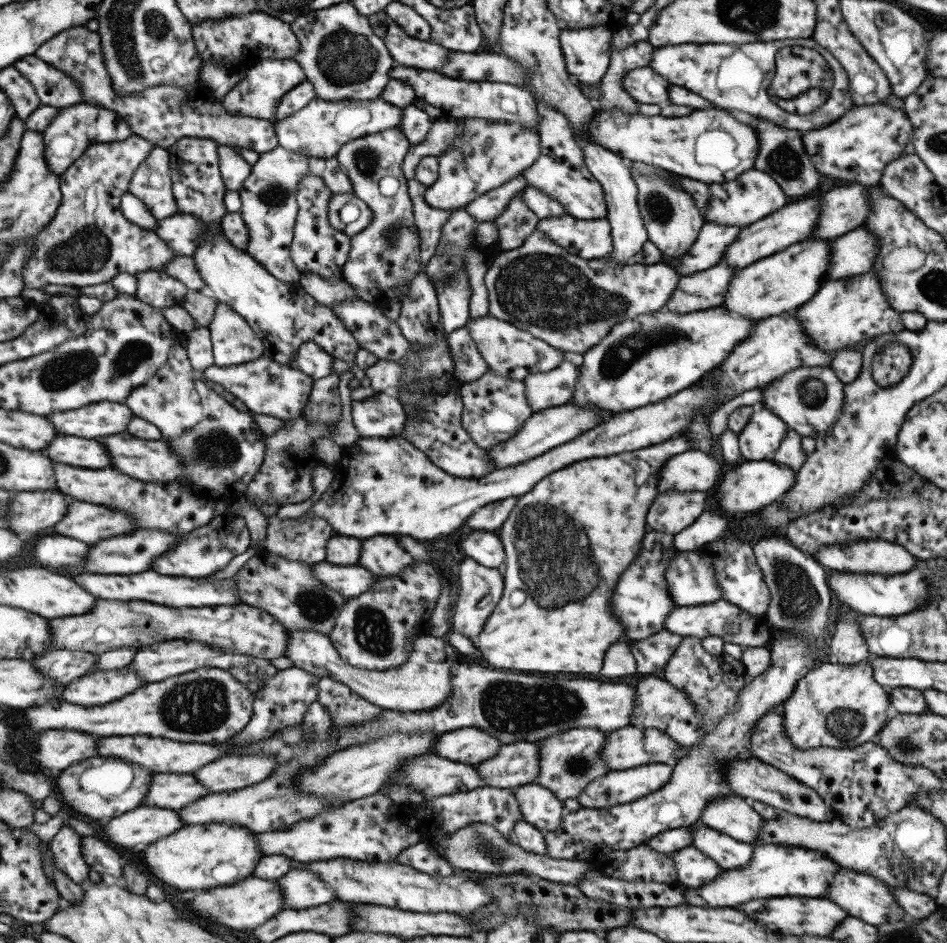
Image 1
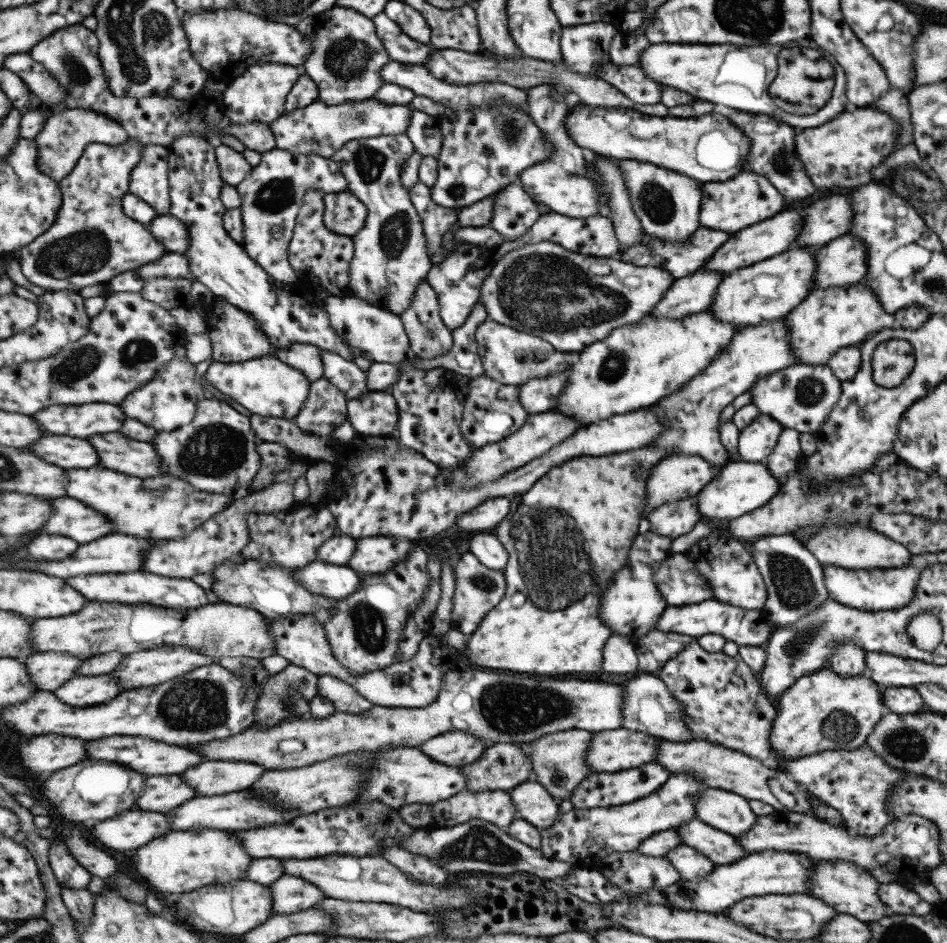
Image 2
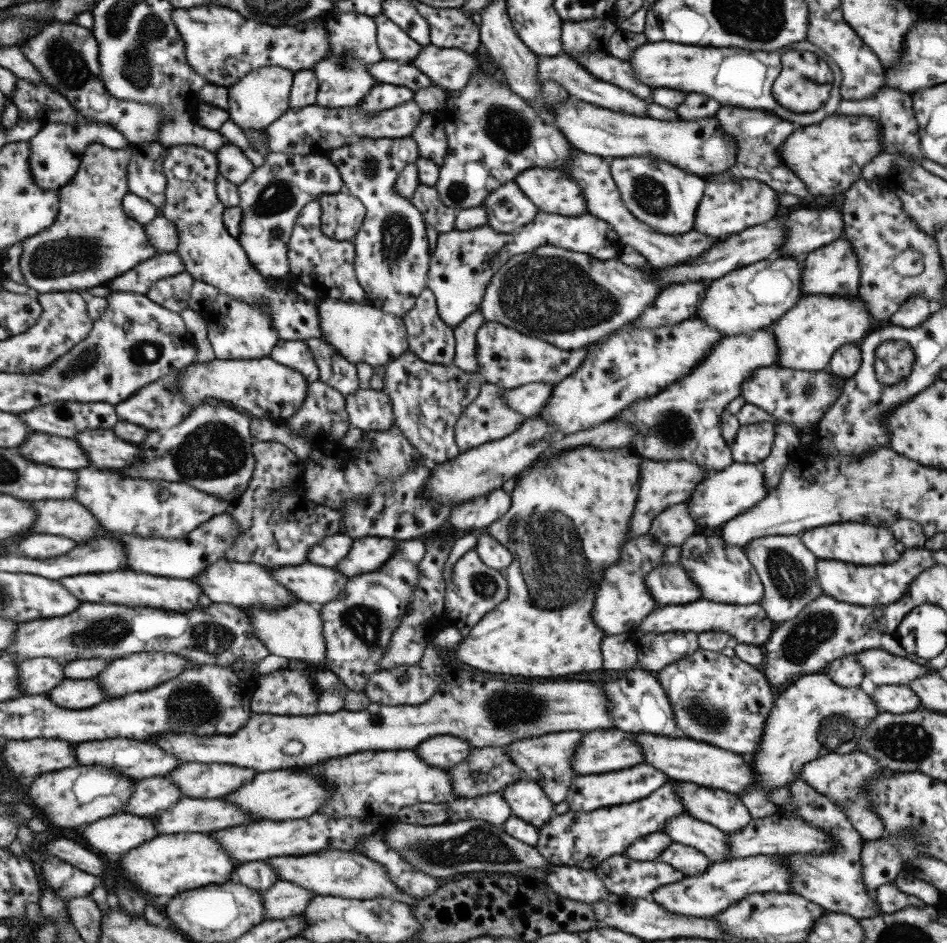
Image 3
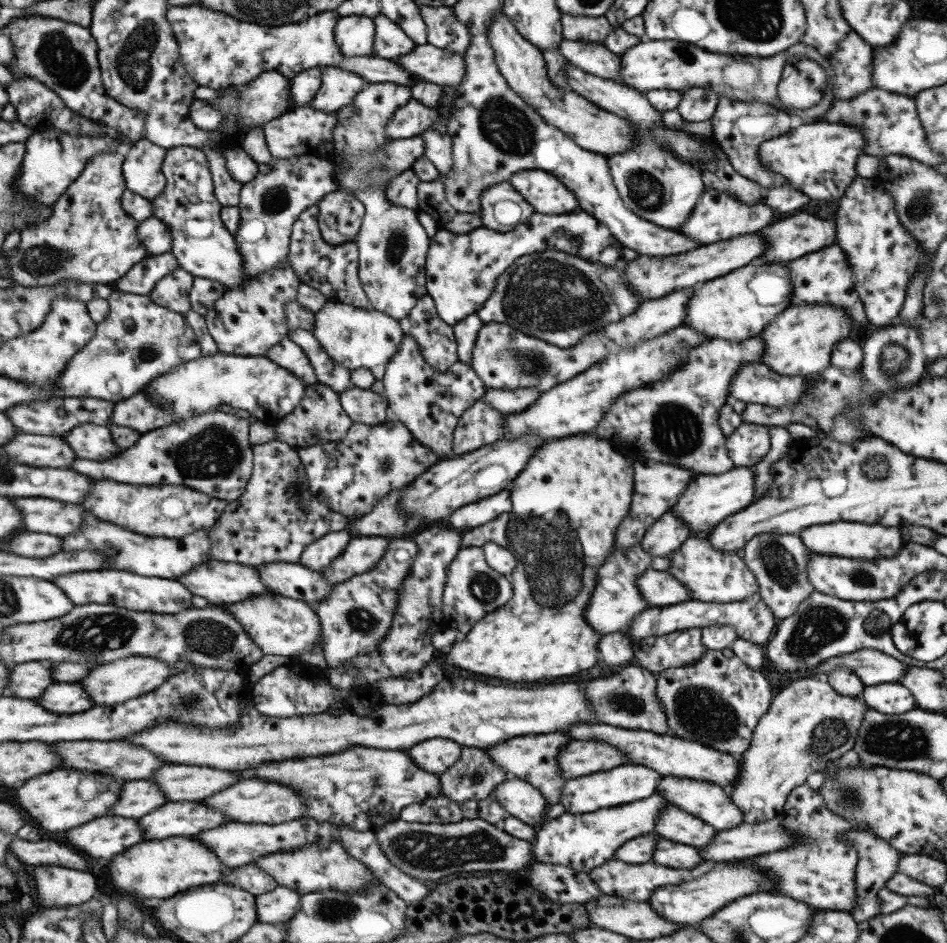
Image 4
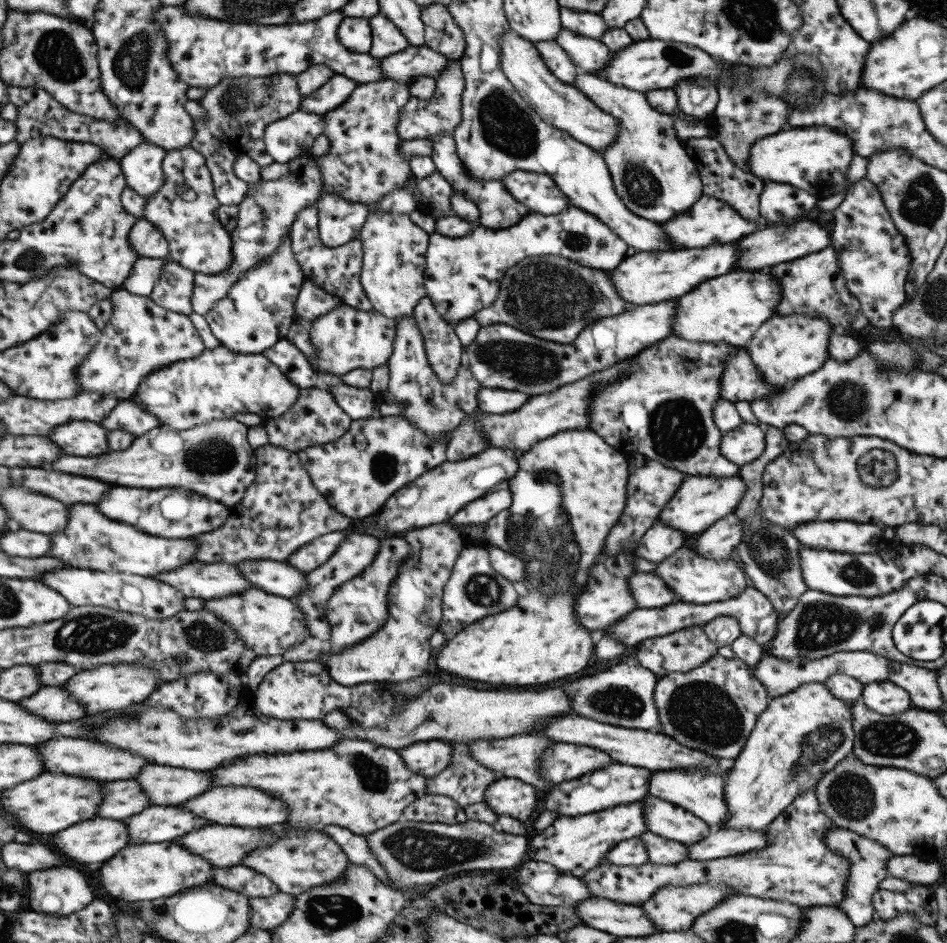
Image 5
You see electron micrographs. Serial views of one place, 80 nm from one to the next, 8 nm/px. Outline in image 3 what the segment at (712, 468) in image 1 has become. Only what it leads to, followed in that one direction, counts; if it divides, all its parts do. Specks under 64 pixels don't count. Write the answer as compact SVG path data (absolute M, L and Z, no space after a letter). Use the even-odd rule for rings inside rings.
M643 459L639 464L639 494L635 502L635 510L629 520L627 540L648 532L651 521L668 506L685 502L695 486L709 475L705 468L700 468L688 460L649 460Z

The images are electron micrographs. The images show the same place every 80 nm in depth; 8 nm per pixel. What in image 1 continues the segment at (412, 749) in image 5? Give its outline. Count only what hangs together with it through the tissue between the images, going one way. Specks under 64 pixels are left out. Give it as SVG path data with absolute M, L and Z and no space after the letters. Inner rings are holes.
M459 728L441 733L434 740L434 754L451 762L474 765L494 755L499 745L500 742L488 731Z

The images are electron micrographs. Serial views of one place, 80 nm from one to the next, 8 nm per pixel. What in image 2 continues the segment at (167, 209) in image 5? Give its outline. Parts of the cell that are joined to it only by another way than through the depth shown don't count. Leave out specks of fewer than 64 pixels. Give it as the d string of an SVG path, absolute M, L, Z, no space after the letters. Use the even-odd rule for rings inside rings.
M185 135L176 138L165 148L167 150L167 178L169 210L168 214L178 218L188 228L188 247L184 255L187 258L190 273L195 281L204 284L207 290L211 291L215 298L221 298L223 302L236 306L244 313L251 315L257 326L269 339L273 349L287 350L286 346L299 344L312 344L321 350L327 350L341 356L347 361L353 361L351 351L342 336L335 334L330 327L326 312L322 309L322 300L313 295L301 282L284 283L271 278L260 266L247 256L244 248L235 242L222 225L222 216L226 208L219 198L219 191L224 183L221 180L218 164L214 154L213 145L203 140L200 136Z

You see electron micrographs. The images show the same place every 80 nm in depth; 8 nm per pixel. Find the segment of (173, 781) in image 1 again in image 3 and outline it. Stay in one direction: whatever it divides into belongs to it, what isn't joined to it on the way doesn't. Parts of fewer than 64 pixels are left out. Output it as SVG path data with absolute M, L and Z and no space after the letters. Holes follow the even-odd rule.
M155 777L138 780L122 812L151 817L158 811L167 810L181 797L183 796L179 789L169 784L167 778Z

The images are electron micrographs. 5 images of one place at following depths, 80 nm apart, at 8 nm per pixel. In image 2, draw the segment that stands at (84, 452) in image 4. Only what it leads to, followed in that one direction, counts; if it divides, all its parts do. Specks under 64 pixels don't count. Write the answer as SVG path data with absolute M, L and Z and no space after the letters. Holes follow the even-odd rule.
M119 432L95 434L95 438L91 438L89 442L97 454L100 467L109 467L137 478L151 478L163 474L160 470L161 459L151 443L129 440Z

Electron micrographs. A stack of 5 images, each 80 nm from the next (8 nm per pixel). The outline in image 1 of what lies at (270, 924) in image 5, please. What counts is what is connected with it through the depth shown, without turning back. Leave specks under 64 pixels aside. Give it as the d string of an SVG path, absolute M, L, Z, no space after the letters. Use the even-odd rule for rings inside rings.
M291 869L276 879L283 897L283 909L309 909L335 901L333 891L307 869Z

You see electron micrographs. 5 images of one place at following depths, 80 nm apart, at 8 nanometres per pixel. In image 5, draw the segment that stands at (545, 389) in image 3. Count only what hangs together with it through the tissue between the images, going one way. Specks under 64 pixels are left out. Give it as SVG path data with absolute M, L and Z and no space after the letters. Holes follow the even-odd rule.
M481 387L477 397L477 407L483 413L506 414L517 410L528 398L527 395L513 390Z

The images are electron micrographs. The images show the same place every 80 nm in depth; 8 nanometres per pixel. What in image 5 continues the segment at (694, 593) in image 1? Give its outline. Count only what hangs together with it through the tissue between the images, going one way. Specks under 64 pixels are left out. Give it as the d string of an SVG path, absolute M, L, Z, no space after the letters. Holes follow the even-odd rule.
M652 572L633 573L626 578L626 587L636 608L659 608L678 601L672 588Z

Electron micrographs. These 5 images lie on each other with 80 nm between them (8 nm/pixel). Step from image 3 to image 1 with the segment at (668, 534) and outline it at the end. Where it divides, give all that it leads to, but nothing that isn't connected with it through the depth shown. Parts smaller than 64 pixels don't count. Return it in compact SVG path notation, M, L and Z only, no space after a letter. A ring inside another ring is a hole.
M667 492L649 506L645 520L648 530L675 535L687 528L706 508L707 492Z

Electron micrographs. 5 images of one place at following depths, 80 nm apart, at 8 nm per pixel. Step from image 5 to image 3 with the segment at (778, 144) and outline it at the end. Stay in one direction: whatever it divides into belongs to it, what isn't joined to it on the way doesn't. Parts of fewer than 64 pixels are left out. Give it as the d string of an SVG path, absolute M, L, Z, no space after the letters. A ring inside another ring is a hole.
M833 114L825 120L821 120L815 126L799 126L791 132L787 142L783 142L779 148L779 156L783 165L793 174L796 174L807 189L809 196L831 196L831 194L842 193L851 186L852 182L864 177L865 164L871 162L871 158L880 152L880 128L878 124L866 116L845 116Z

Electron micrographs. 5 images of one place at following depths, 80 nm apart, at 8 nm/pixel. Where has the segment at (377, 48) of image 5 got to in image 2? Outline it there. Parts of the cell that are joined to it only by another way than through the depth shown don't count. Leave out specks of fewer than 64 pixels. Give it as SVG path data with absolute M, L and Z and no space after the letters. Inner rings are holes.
M381 12L373 17L376 37L384 46L390 61L401 64L422 65L435 50L430 44L421 44L400 31L399 25Z

